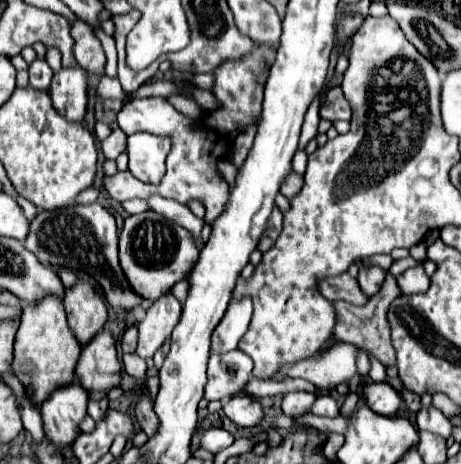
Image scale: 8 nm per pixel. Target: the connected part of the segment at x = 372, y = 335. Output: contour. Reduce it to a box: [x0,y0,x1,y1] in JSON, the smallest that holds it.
[335,273,401,367]

